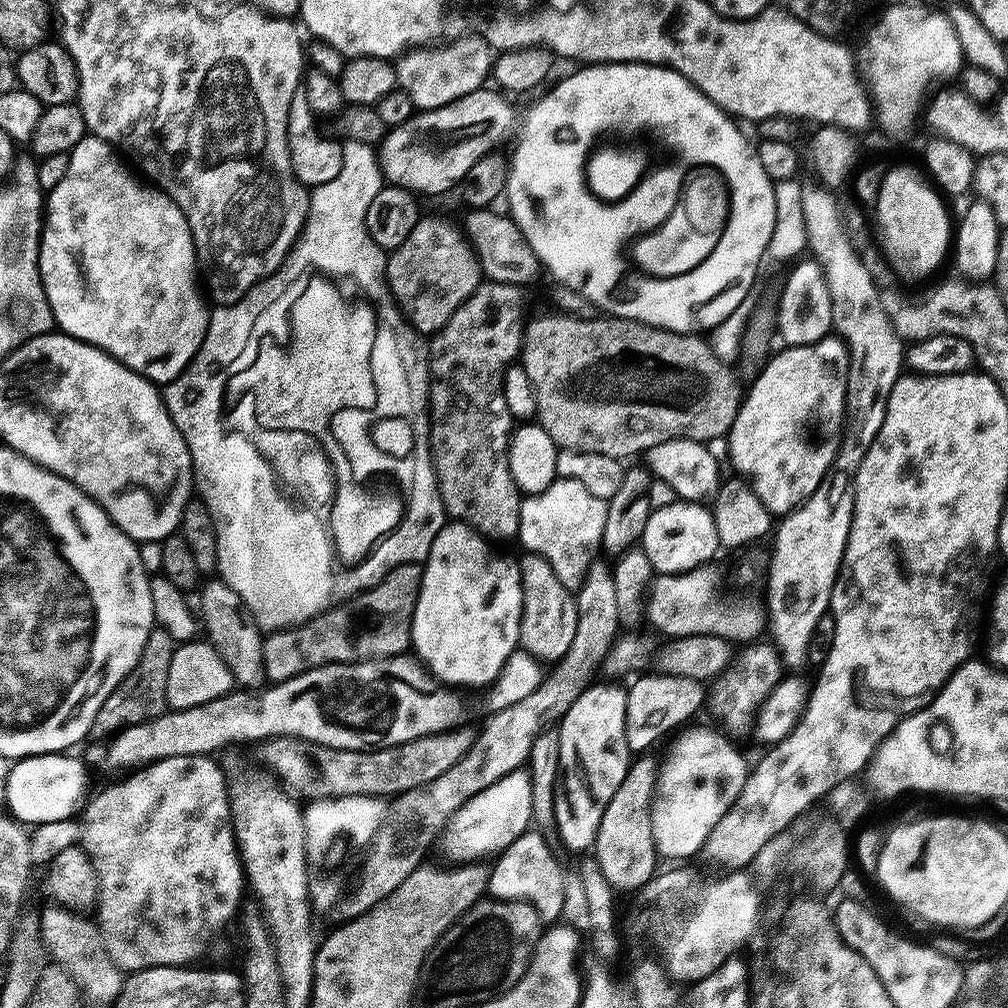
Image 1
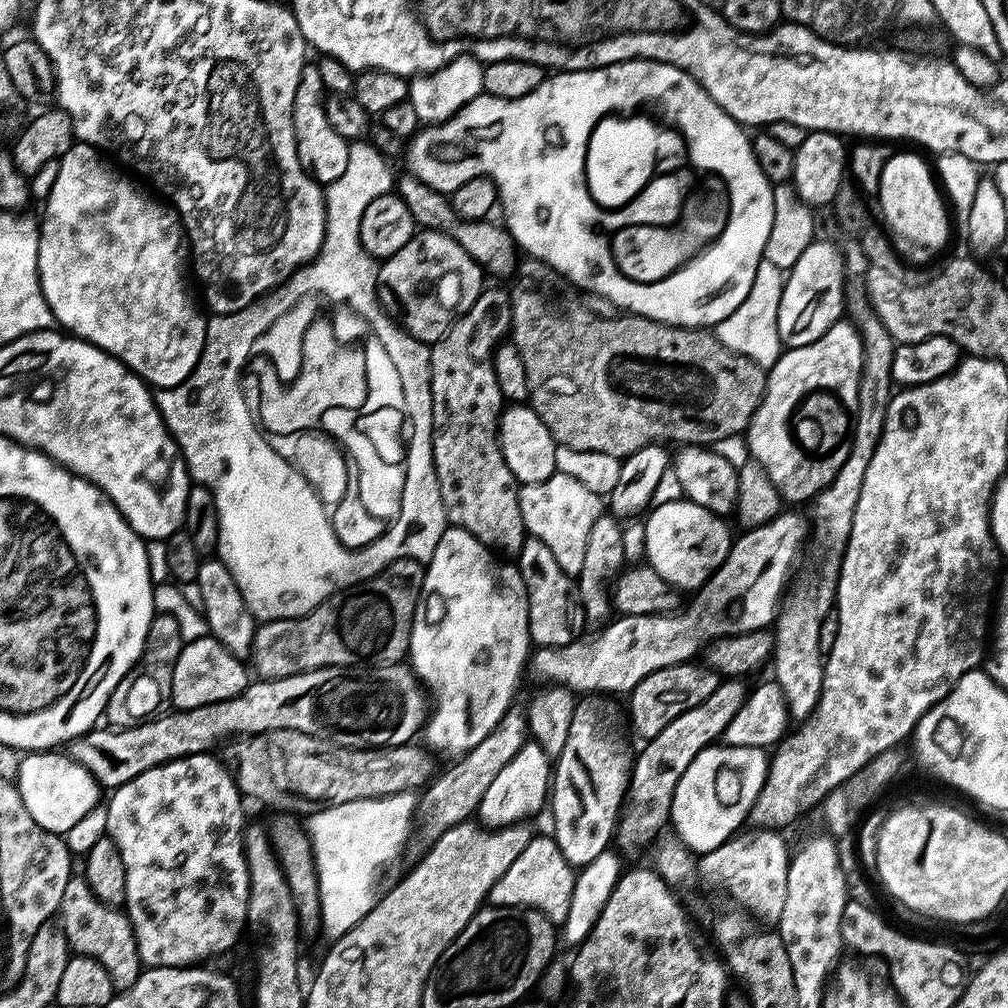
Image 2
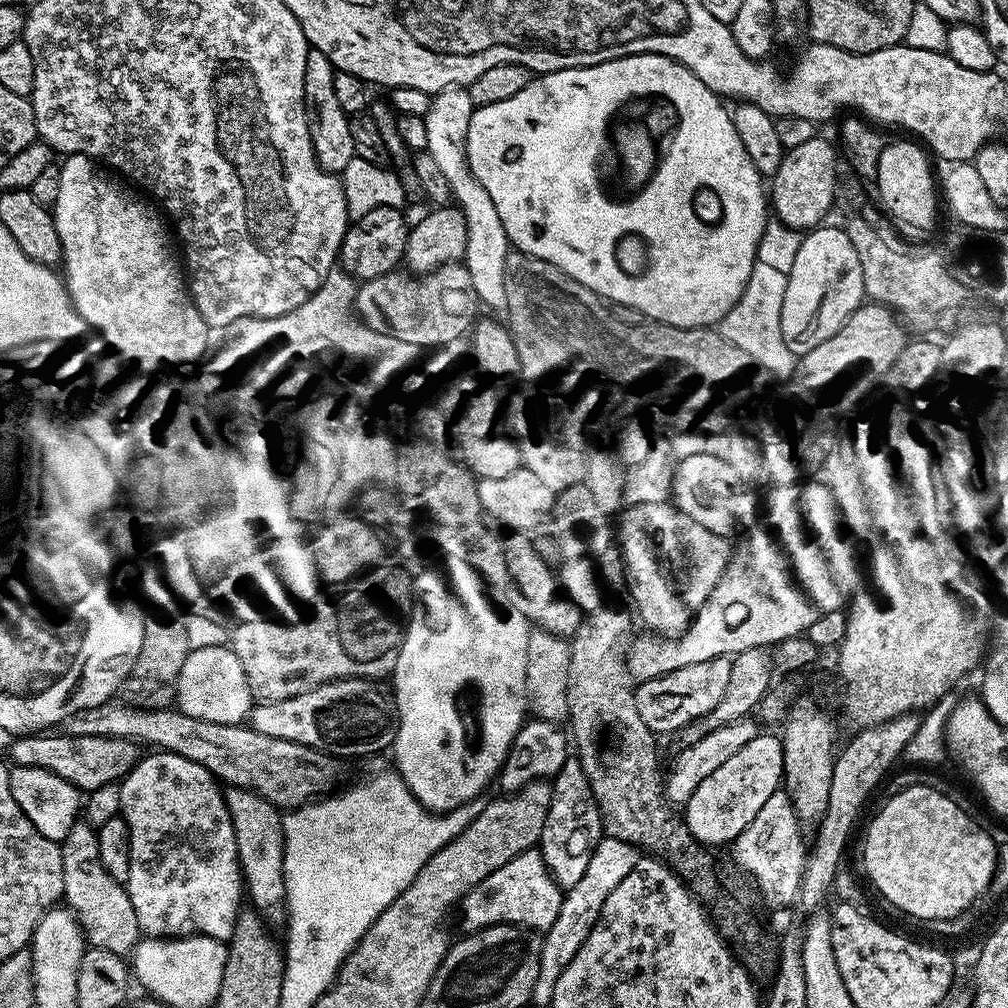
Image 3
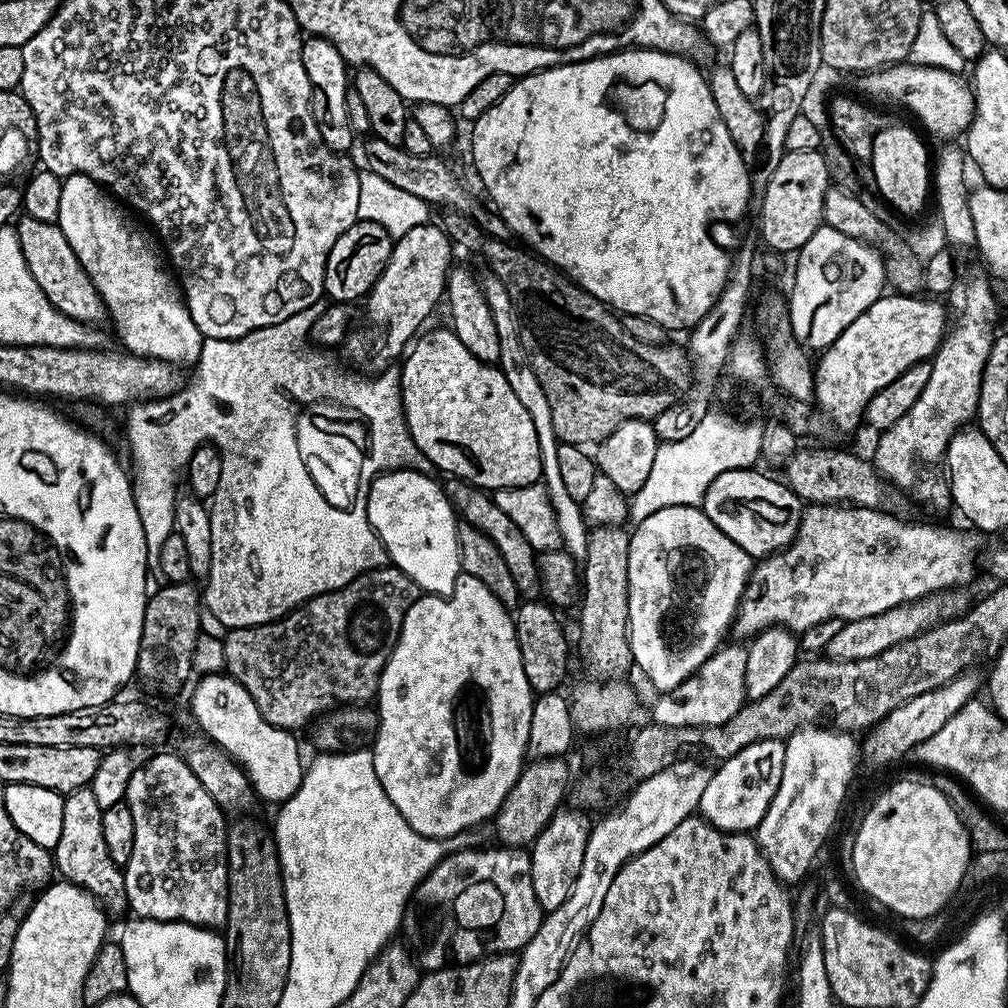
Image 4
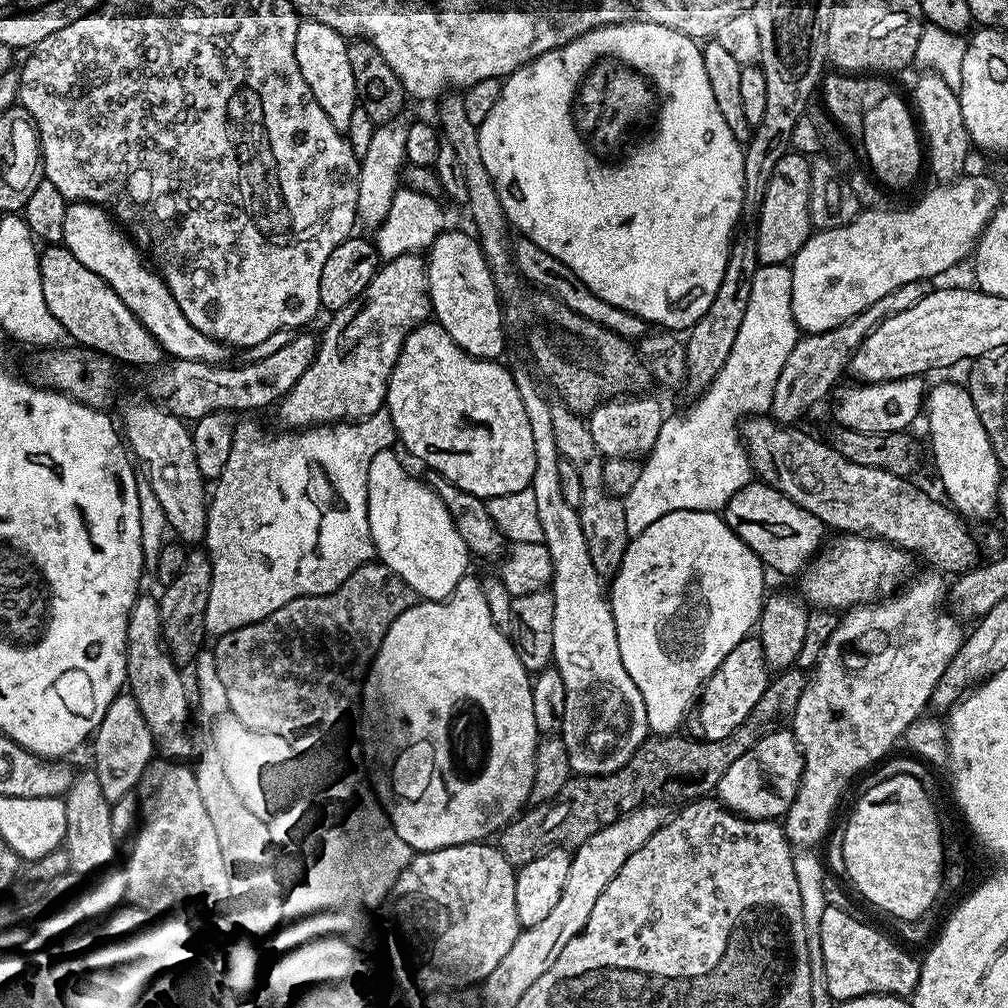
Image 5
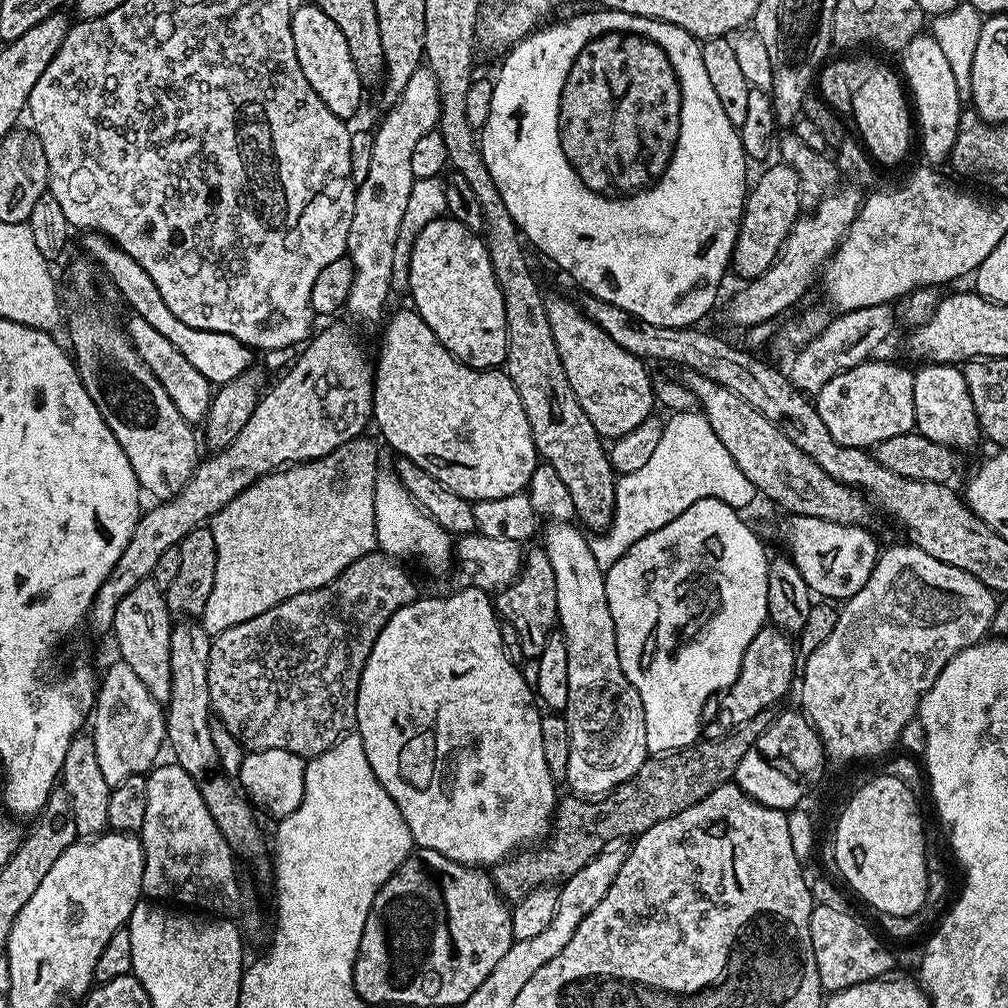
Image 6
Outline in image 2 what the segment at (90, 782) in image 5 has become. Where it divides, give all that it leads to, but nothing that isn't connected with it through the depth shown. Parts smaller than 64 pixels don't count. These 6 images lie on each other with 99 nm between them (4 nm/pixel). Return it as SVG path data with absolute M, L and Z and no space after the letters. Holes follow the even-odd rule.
M74 874L66 882L66 891L62 894L58 924L64 930L69 953L98 965L113 997L130 994L132 985L136 984L140 977L140 963L138 958L134 958L130 940L132 924L128 921L127 911L102 903L94 894L94 890L90 890L83 875Z

